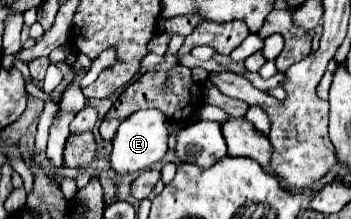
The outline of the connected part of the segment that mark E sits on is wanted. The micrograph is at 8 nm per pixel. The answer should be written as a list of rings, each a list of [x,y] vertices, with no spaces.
[[[159,109],[137,111],[135,115],[127,117],[117,129],[117,135],[113,139],[113,151],[111,151],[111,167],[117,173],[149,169],[153,163],[165,157],[167,139],[169,139],[169,121]]]

